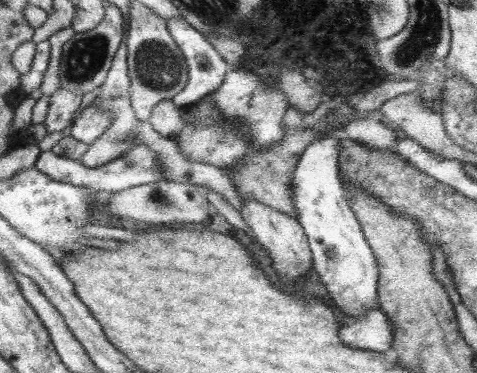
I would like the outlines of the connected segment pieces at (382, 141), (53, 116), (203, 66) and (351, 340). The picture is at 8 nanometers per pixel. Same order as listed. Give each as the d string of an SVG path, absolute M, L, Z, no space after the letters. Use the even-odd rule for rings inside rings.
M368 118L354 119L343 128L343 131L345 132L344 137L381 151L390 151L399 156L395 152L395 144L398 140L396 133L380 121Z
M59 88L49 98L47 115L43 126L47 133L62 132L73 122L74 112L82 106L82 96L78 90L62 90Z
M174 17L166 23L169 33L176 41L179 49L183 52L186 64L189 68L189 77L186 86L172 98L176 108L197 103L202 97L214 92L224 80L227 72L232 70L232 65L228 64L220 53L212 46L210 41L193 26L190 26L182 17Z
M379 309L370 310L358 320L349 321L339 330L344 344L362 350L388 353L394 342L392 321Z

